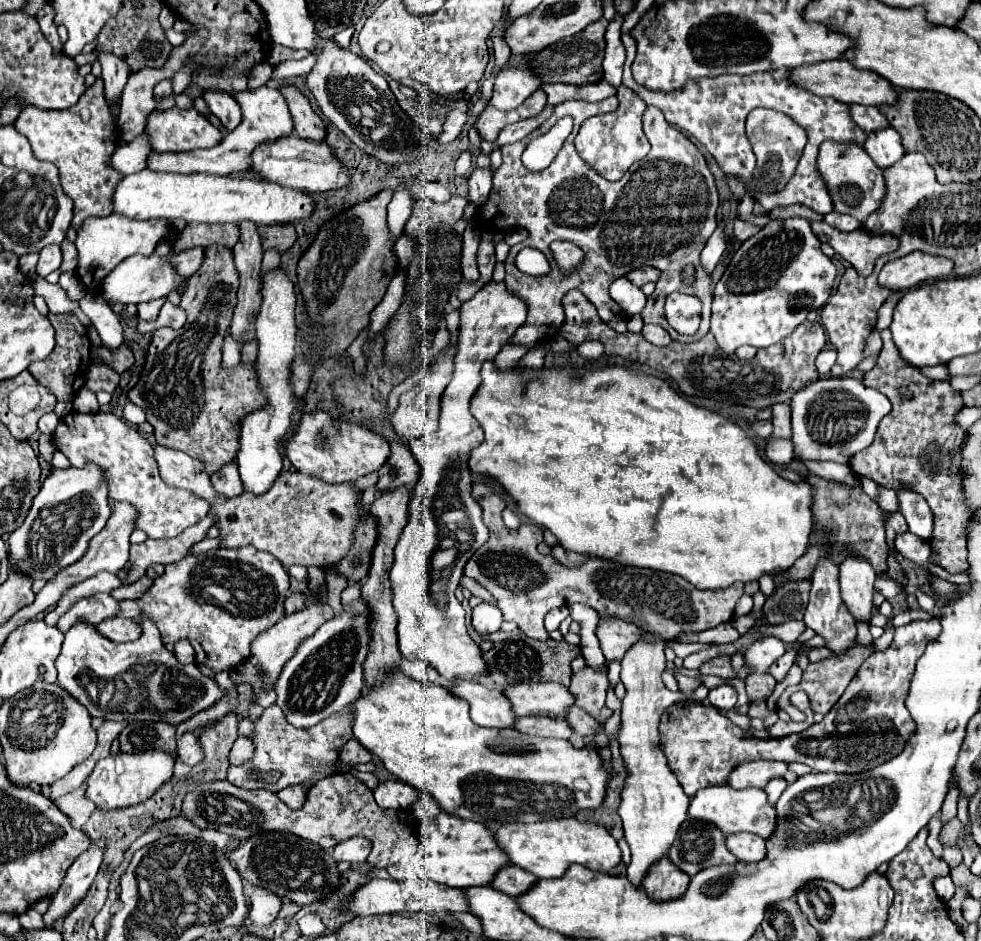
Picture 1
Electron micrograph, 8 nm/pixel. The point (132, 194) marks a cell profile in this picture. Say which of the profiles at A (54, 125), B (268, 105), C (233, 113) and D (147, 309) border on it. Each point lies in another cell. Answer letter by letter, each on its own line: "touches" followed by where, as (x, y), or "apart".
A: touches (112, 195)
B: touches (188, 173)
C: apart
D: apart

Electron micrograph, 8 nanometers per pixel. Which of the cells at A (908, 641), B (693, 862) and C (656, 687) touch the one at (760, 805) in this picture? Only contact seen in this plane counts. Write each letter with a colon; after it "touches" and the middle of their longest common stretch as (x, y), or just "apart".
A: touches (708, 785)
B: touches (708, 823)
C: touches (688, 807)

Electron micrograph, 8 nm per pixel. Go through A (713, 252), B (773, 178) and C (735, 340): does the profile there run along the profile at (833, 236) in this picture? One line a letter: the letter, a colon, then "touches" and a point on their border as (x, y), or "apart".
A: apart
B: apart
C: touches (814, 233)

